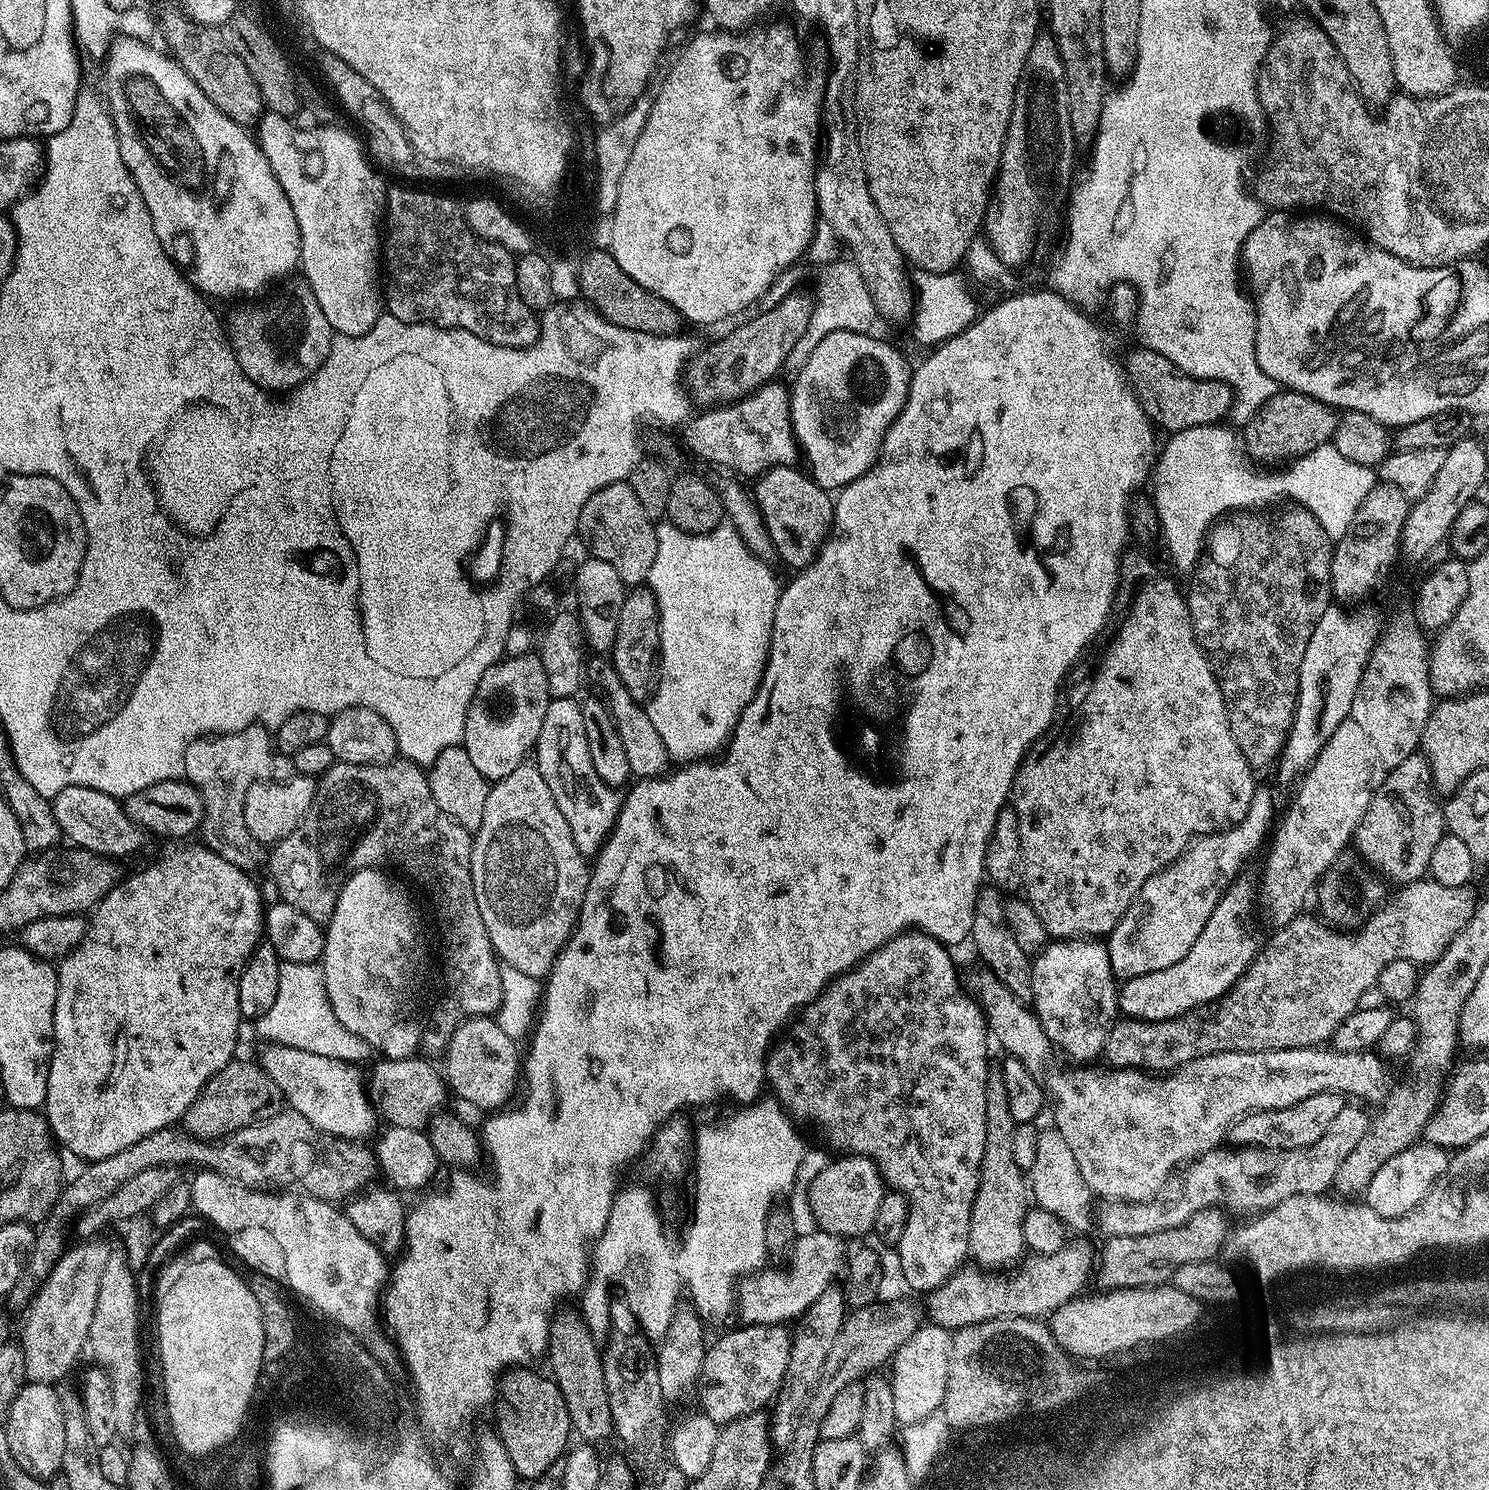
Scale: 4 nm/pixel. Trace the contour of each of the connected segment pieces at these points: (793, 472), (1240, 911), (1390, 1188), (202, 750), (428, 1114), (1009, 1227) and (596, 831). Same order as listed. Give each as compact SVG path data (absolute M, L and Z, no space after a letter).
M779 464L777 468L769 468L755 481L756 492L754 499L761 516L764 517L764 525L772 539L775 553L781 556L792 570L799 570L811 564L812 559L820 553L820 548L828 539L832 530L832 513L834 500L829 489L818 486L818 482L812 479L807 471L799 472L799 467Z
M1245 878L1225 892L1215 907L1210 922L1198 934L1198 942L1190 946L1190 954L1182 962L1174 962L1166 970L1154 970L1145 976L1129 976L1119 985L1119 1011L1130 1020L1169 1020L1192 1012L1195 1008L1215 1005L1227 994L1252 965L1258 951L1258 940L1248 929L1248 915L1252 912L1254 884Z
M1423 1142L1412 1144L1379 1167L1368 1188L1363 1192L1363 1199L1370 1206L1370 1210L1382 1214L1382 1218L1398 1218L1414 1210L1414 1206L1418 1206L1422 1198L1430 1194L1432 1187L1440 1183L1447 1173L1449 1159L1449 1153L1437 1144Z
M251 724L236 732L200 736L186 746L183 775L200 789L204 799L202 833L207 847L226 858L239 861L240 856L256 856L261 845L252 836L244 817L244 795L257 780L270 777L270 758L274 740L263 724Z
M409 1058L407 1060L377 1059L370 1072L370 1092L379 1111L398 1128L427 1129L433 1115L445 1107L444 1099L450 1096L445 1077L428 1060Z
M989 1079L986 1098L986 1150L982 1154L978 1190L972 1203L972 1217L968 1231L971 1257L975 1257L977 1260L975 1263L984 1268L1010 1263L1026 1246L1024 1203L1030 1200L1030 1192L1026 1187L1025 1169L1020 1168L1018 1162L1014 1162L1016 1125L1016 1119L1010 1114L1007 1083L1003 1079Z
M570 696L549 699L546 718L542 718L542 730L536 739L534 763L542 778L546 778L546 786L550 786L550 794L554 794L558 810L562 810L566 818L578 850L585 858L592 858L603 848L616 825L622 796L616 793L619 791L613 785L601 778L598 770L594 770L584 725L584 710L576 702Z

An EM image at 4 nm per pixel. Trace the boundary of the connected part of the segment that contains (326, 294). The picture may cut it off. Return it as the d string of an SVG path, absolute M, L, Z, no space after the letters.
M265 111L263 115L261 115L258 121L258 129L260 128L260 132L258 131L258 143L260 145L260 149L262 150L262 154L266 154L266 162L270 162L270 170L274 170L274 174L278 178L278 182L282 186L282 190L286 194L286 198L290 198L290 206L294 206L294 218L298 218L298 230L300 231L300 262L299 267L301 269L304 268L304 276L308 279L308 284L306 284L307 291L312 292L314 294L314 298L318 302L320 306L322 306L322 312L326 314L326 322L330 322L330 326L332 327L333 333L342 335L342 336L361 336L362 334L366 334L370 329L374 326L374 322L378 322L378 318L382 314L382 217L386 212L386 184L383 184L380 181L380 176L375 172L374 169L368 165L369 157L366 155L366 148L359 144L358 141L355 140L354 137L351 136L350 133L347 132L344 128L295 128L292 125L293 121L289 119L287 116L281 116L278 113L274 113L272 111Z

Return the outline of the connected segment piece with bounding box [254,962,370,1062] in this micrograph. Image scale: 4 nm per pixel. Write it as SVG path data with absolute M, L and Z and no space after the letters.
M281 963L274 1006L270 1006L270 1010L266 1010L266 1014L255 1021L254 1028L268 1044L290 1046L310 1054L339 1056L341 1060L352 1062L357 1059L355 1056L369 1055L370 1052L368 1043L358 1038L358 1034L352 1034L336 1017L328 1001L324 974L319 963Z

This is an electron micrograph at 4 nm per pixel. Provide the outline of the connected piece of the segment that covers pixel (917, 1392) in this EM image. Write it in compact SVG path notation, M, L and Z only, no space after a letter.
M931 1322L917 1327L909 1336L905 1344L897 1347L894 1355L891 1357L892 1372L890 1379L892 1381L892 1393L894 1394L894 1414L901 1425L915 1424L927 1420L930 1414L934 1414L937 1408L944 1402L944 1395L948 1393L948 1346L950 1343L950 1332L947 1328L941 1328L939 1324Z

